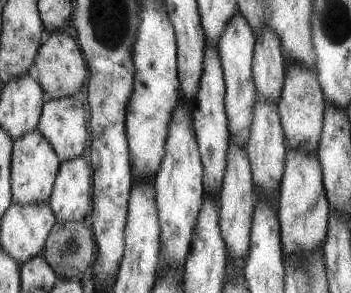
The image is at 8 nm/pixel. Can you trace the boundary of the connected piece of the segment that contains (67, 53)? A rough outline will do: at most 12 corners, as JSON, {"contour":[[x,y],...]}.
{"contour":[[52,30],[34,68],[45,98],[78,92],[85,58],[66,30]]}

